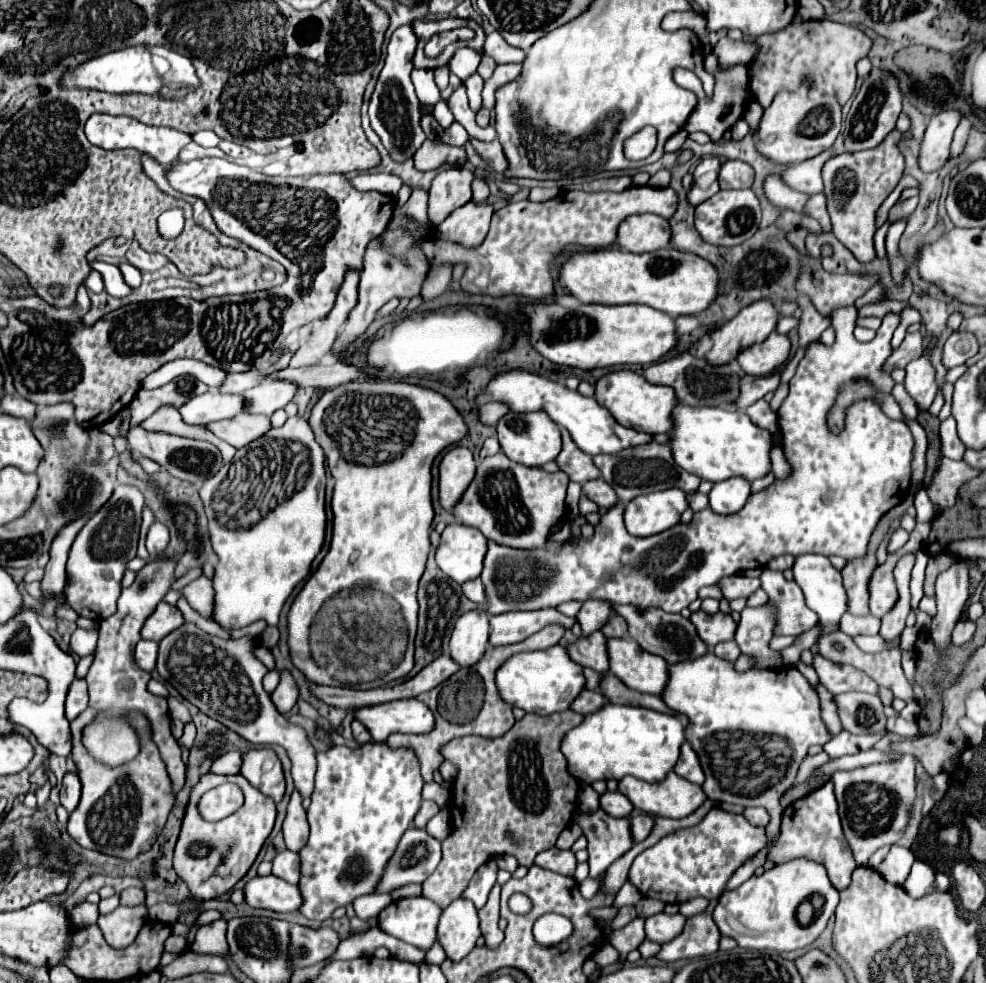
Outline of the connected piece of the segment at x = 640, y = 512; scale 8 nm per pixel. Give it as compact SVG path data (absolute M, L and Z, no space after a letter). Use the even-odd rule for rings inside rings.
M666 489L636 497L634 501L626 503L624 523L628 533L636 537L648 537L670 529L688 509L688 495L690 493L682 489Z

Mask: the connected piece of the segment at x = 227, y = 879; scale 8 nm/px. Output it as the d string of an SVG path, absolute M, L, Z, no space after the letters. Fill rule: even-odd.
M216 773L204 775L200 779L200 783L196 785L196 789L192 789L184 825L182 825L182 831L180 831L180 837L176 843L176 851L174 851L174 871L178 873L178 877L184 879L184 883L190 887L190 893L196 899L214 899L214 897L230 891L254 863L258 851L262 849L264 841L268 839L268 835L274 827L274 819L276 819L276 803L272 801L272 797L260 793L256 787L252 787L248 781L244 781L242 775L216 775ZM222 783L236 783L244 791L246 801L234 815L230 815L222 821L216 821L216 823L208 823L206 819L202 819L202 815L198 811L198 801L208 789L214 789ZM194 843L206 845L210 849L210 853L204 857L194 857L190 853L190 847Z

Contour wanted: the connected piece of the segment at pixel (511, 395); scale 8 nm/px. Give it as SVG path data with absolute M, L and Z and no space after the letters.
M508 371L496 375L484 393L478 395L478 405L484 405L488 401L502 401L508 403L512 411L538 411L544 409L558 425L566 427L574 439L574 443L588 455L600 455L610 453L616 455L622 449L644 445L652 441L652 435L640 433L634 429L628 429L620 425L608 409L604 409L594 397L584 397L578 391L568 391L564 385L554 383L546 377L528 373L528 371Z

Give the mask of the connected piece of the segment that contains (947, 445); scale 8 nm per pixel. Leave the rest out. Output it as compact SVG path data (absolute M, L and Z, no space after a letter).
M948 417L946 421L940 423L940 449L942 449L944 457L956 459L956 461L960 461L962 455L964 455L964 451L966 451L964 443L958 441L954 417Z

